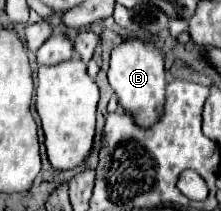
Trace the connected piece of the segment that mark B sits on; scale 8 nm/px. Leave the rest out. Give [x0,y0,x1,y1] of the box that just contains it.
[109,38,165,126]

